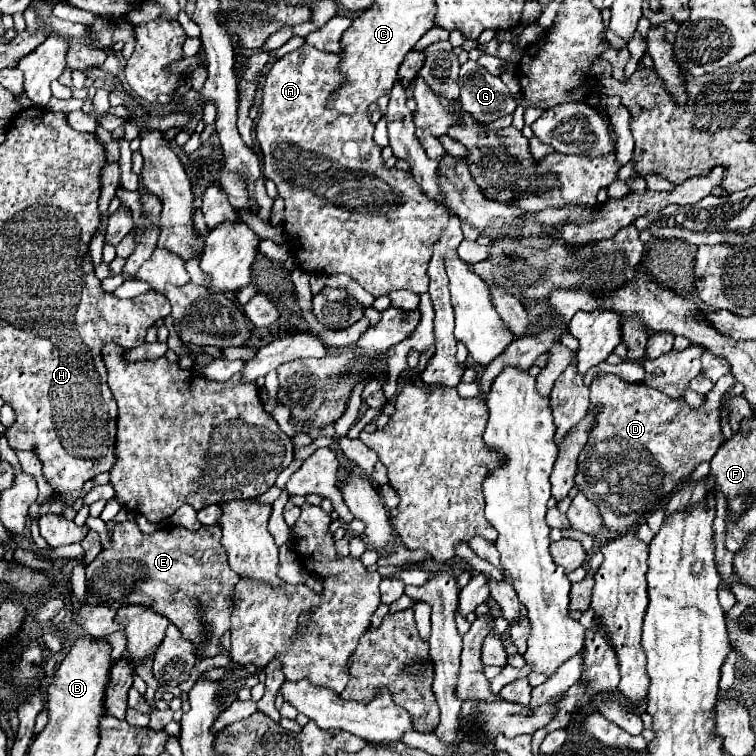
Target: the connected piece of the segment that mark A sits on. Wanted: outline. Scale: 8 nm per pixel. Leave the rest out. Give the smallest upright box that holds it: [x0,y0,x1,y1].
[255,44,453,298]

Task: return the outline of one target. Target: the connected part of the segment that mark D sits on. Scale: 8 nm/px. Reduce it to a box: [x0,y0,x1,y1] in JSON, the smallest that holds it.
[575,374,735,534]

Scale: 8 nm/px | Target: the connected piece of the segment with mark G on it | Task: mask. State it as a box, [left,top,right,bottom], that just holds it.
[459,60,515,124]

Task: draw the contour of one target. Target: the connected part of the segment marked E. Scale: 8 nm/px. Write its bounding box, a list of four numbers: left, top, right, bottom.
[85,522,239,658]

